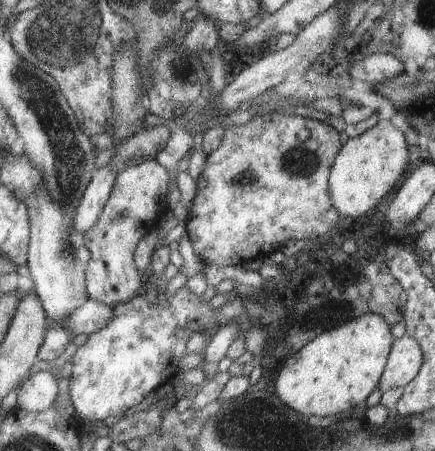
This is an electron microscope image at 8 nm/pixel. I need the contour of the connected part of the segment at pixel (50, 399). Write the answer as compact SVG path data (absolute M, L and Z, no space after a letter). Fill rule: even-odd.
M41 371L25 379L19 391L19 409L31 411L31 413L43 413L49 407L55 405L59 399L61 383L55 373Z

